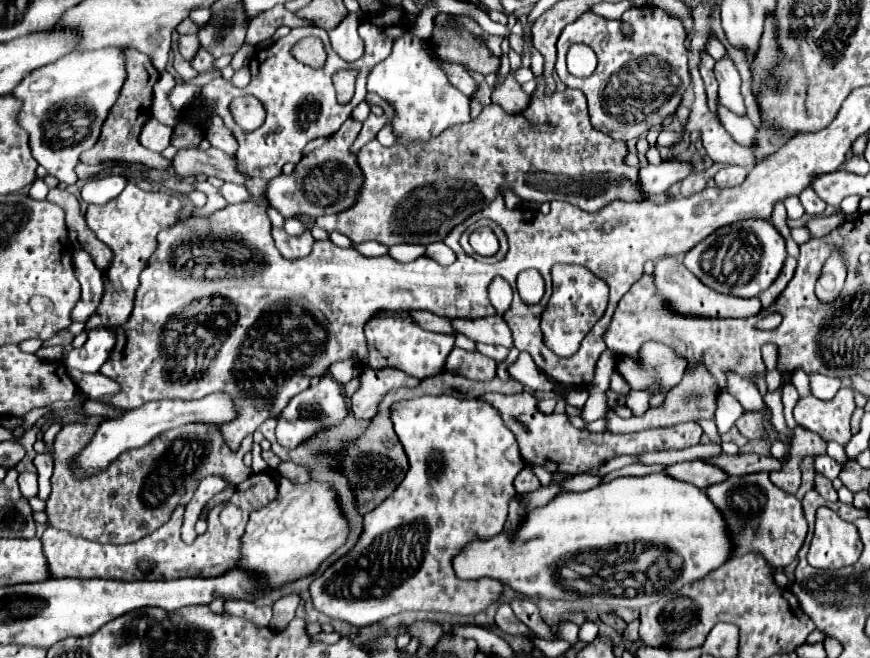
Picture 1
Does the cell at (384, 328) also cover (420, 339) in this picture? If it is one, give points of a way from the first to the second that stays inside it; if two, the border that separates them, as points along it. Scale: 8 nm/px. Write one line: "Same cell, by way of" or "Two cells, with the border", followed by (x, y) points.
Same cell, by way of (402, 335)

